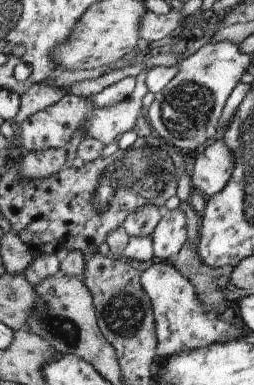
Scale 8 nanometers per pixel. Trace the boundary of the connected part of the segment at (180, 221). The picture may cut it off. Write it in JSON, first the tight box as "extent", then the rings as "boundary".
{"extent":[150,208,187,261],"boundary":[[[164,208],[154,232],[150,234],[155,256],[163,261],[174,260],[187,242],[186,225],[185,214],[180,209],[169,211]]]}

